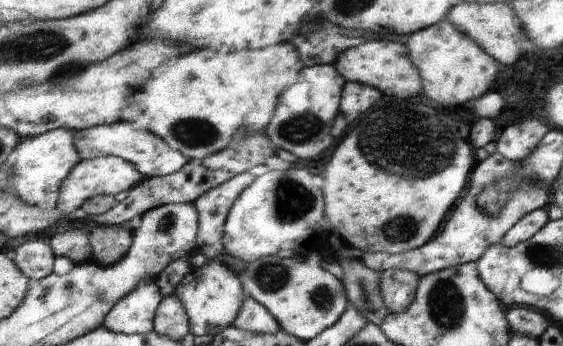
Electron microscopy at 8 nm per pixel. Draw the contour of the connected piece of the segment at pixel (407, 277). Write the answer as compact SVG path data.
M394 268L381 272L381 275L382 294L390 313L404 313L414 301L419 275L410 270Z

